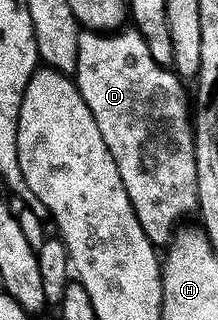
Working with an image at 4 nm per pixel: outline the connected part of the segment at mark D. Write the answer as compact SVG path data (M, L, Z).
M128 26L123 30L117 30L108 35L102 32L93 32L91 35L81 34L78 38L78 62L76 63L74 79L78 90L82 94L82 102L86 102L86 106L90 106L90 114L94 114L94 122L98 122L98 131L102 134L102 142L106 142L110 154L118 166L118 174L126 186L126 194L134 206L136 217L142 226L142 230L146 234L146 238L150 238L152 244L164 246L173 239L174 233L181 223L179 220L182 219L188 211L193 211L193 209L197 207L195 138L193 136L193 117L190 115L189 97L187 100L180 92L156 92L156 72L158 72L158 66L154 62L154 58L150 58L150 50L146 50L146 42L142 38L142 34L136 31L135 27Z

